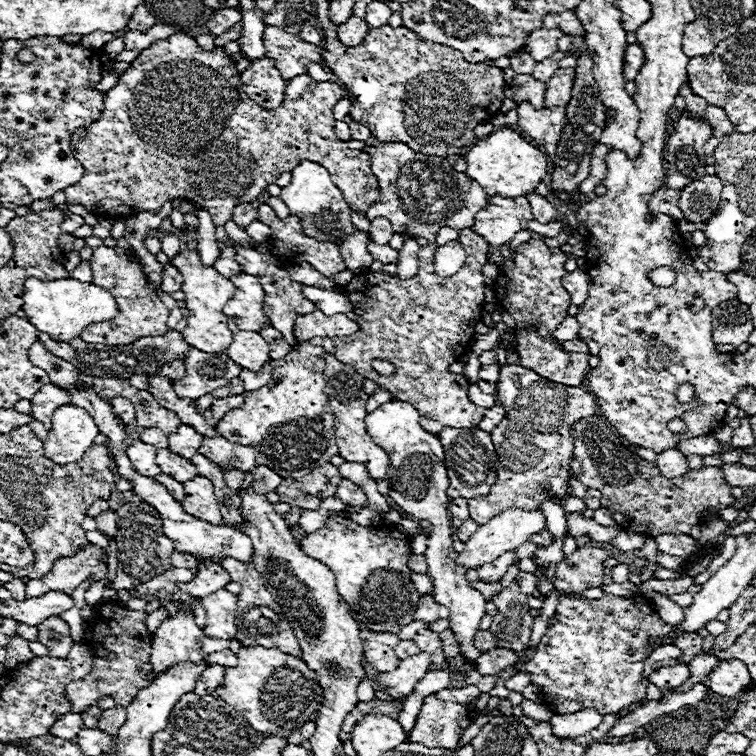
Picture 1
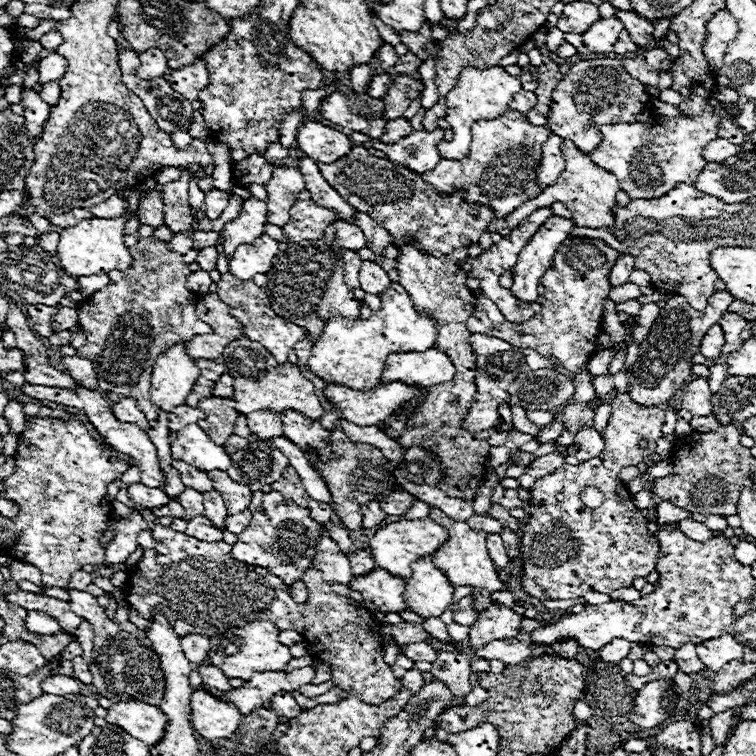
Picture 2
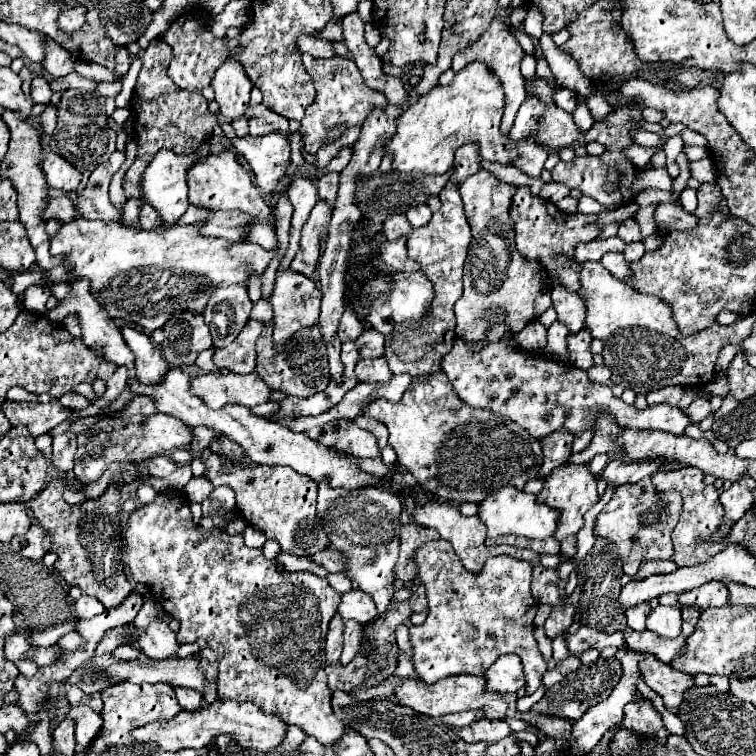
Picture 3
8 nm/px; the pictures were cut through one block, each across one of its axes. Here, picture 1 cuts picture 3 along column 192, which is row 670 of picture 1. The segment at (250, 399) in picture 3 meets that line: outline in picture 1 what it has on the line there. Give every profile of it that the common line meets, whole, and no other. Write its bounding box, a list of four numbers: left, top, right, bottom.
[360,626,400,672]

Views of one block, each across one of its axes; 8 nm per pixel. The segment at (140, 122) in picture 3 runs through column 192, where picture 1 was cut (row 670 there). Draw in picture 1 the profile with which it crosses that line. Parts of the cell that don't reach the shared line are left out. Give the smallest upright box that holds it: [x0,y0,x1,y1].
[66,602,152,712]

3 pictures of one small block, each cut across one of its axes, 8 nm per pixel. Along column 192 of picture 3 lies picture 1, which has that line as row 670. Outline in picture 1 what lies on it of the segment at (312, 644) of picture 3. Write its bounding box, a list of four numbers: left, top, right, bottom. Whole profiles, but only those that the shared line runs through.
[522,594,676,716]

